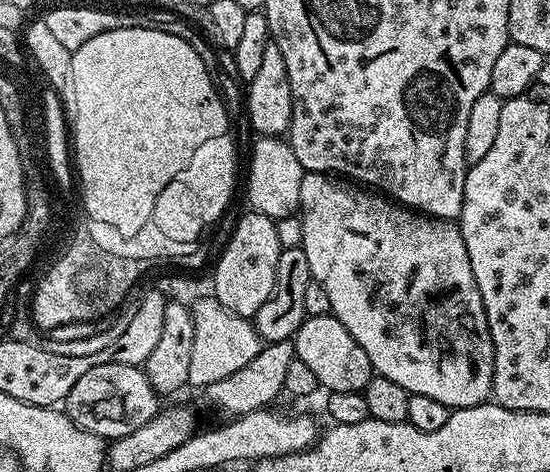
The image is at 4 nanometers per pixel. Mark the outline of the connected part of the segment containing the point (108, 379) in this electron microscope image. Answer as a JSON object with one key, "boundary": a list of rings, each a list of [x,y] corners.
{"boundary":[[[110,362],[87,370],[87,374],[83,374],[83,378],[71,386],[63,401],[63,410],[83,430],[114,441],[151,422],[159,411],[157,400],[159,393],[138,365]]]}

